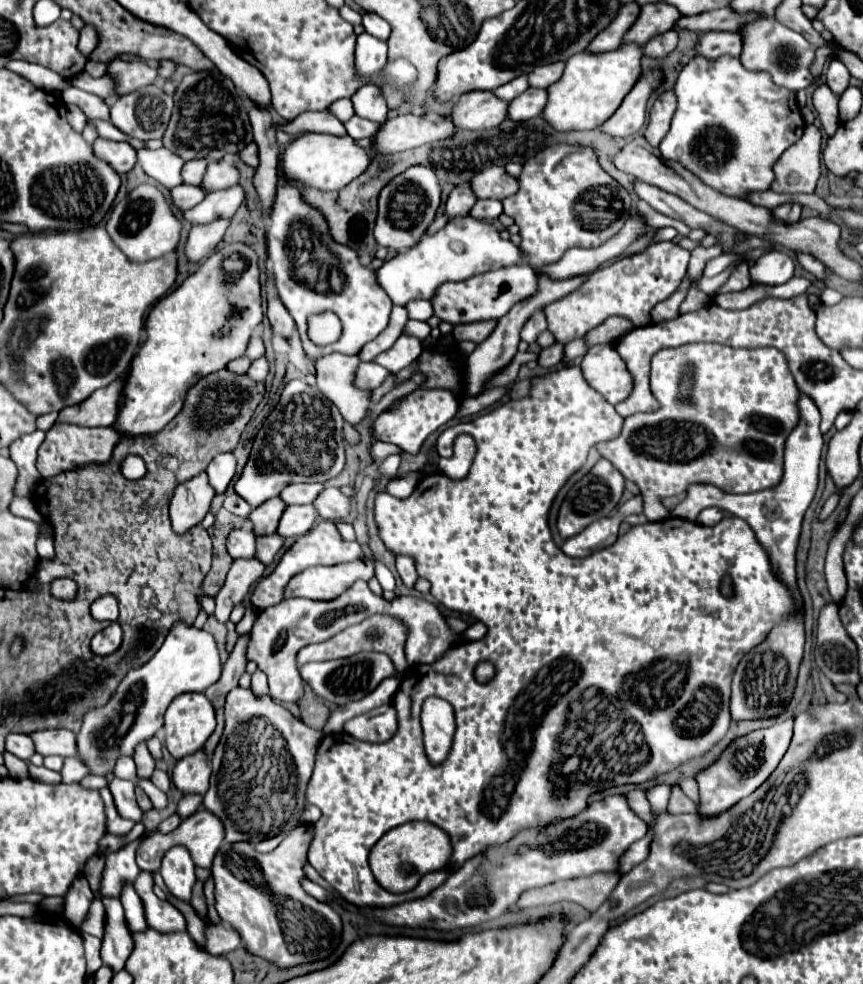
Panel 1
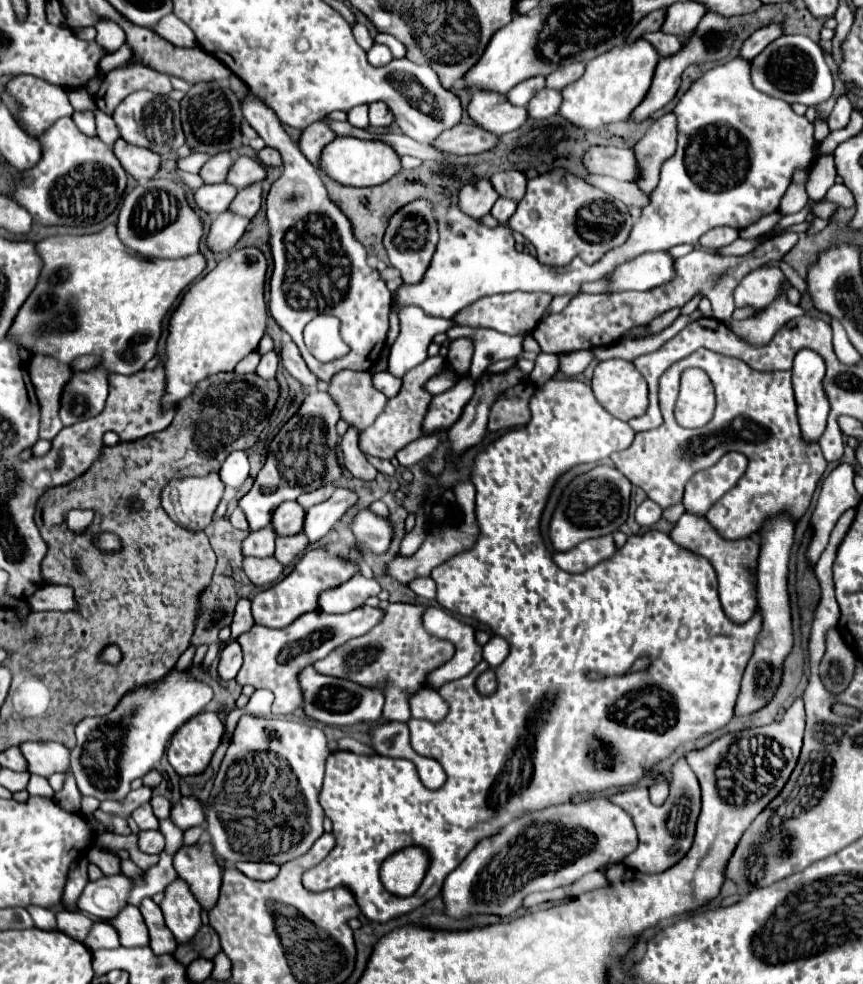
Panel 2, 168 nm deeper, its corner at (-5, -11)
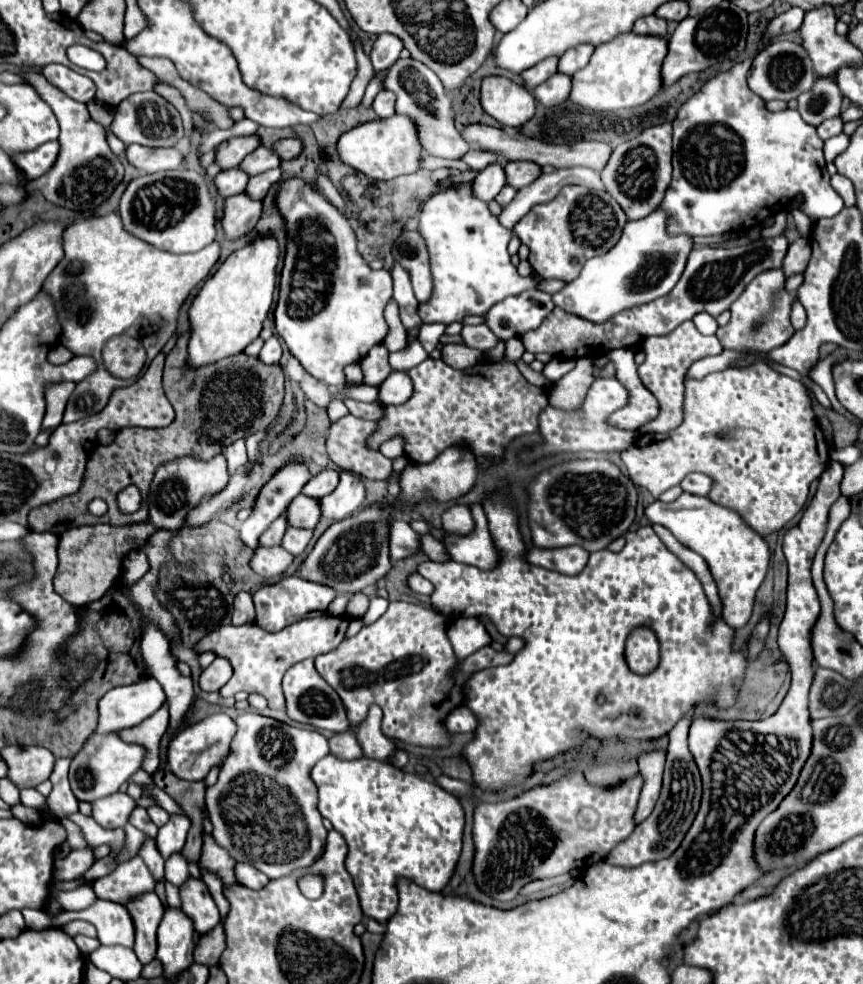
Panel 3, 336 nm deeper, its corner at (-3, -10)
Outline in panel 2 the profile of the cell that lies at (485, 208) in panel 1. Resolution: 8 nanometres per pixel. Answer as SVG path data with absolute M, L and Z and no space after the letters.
M499 198L499 200L495 202L491 214L493 214L493 218L497 218L501 224L505 224L505 222L513 216L515 208L517 208L517 202L513 202L513 200L509 200L509 198Z

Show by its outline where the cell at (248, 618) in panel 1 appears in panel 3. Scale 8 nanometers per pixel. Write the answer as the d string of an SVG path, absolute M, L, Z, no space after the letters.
M215 659L199 677L199 687L203 691L219 691L229 677L233 675L233 669L227 659Z

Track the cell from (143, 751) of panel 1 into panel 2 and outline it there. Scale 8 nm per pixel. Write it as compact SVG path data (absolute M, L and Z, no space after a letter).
M141 786L139 790L131 790L129 796L123 802L103 800L101 802L101 810L111 812L111 814L119 814L119 816L125 816L127 818L127 814L131 814L135 808L139 808L145 802L149 802L151 800L151 794L153 794L153 788L151 786Z

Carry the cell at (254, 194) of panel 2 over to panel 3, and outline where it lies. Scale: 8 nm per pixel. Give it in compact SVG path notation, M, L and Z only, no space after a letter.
M279 167L277 169L269 169L265 173L259 173L259 175L251 177L245 191L247 191L249 197L263 199L267 195L267 191L271 189L271 185L275 185L279 179L281 179L281 169Z

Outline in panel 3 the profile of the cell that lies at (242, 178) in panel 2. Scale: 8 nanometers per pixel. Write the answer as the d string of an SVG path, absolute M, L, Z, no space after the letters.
M257 147L253 153L249 153L245 157L245 161L241 163L241 167L249 173L249 175L259 175L263 171L269 171L269 169L275 169L281 165L281 159L277 157L275 149L273 147Z

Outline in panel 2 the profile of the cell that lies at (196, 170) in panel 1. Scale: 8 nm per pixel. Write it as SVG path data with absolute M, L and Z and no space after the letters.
M217 154L215 158L209 158L205 162L199 176L203 178L205 184L219 184L225 180L229 166L231 166L231 156L229 154Z

